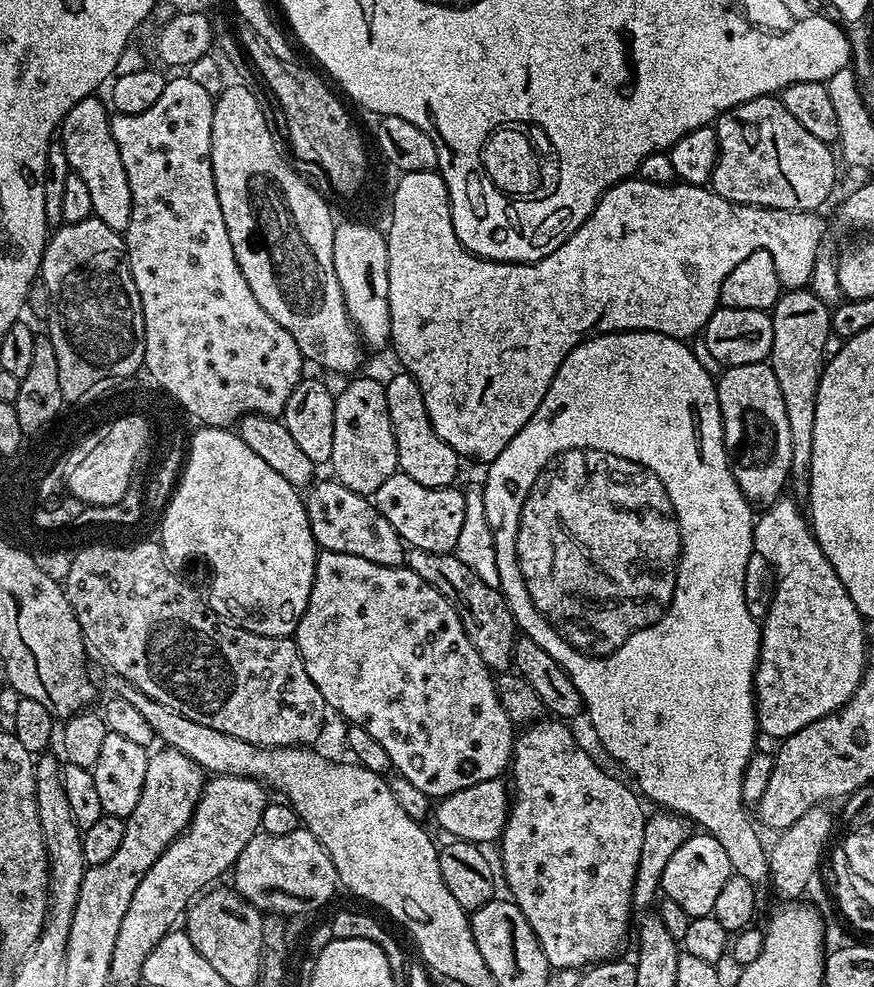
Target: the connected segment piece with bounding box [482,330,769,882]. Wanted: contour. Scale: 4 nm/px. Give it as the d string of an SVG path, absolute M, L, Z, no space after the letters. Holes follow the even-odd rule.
M625 330L625 331L623 331L623 332L606 332L606 333L603 333L603 334L596 334L596 335L593 335L593 336L592 336L592 337L591 337L591 338L588 338L588 339L585 339L585 340L584 340L584 341L583 341L583 344L582 344L582 346L581 346L581 347L578 347L578 348L575 348L575 349L574 349L574 350L570 350L570 354L566 354L566 358L565 358L565 359L564 359L564 361L563 361L563 362L562 362L562 366L558 366L558 374L557 374L557 375L556 375L556 376L555 376L555 378L553 378L553 379L552 379L552 381L551 381L551 382L550 382L550 390L546 390L546 398L542 398L542 402L541 402L541 403L540 403L540 405L539 405L539 406L538 406L538 410L534 410L534 414L533 414L533 415L532 415L532 418L531 418L531 420L530 420L530 422L528 422L528 423L527 423L527 424L526 424L526 426L524 426L524 427L523 427L523 428L522 428L522 430L520 430L520 431L519 431L519 432L518 432L518 434L516 434L516 435L515 435L515 436L514 436L514 438L513 438L513 439L512 439L512 440L511 440L511 441L510 441L510 443L509 443L509 444L508 444L508 445L507 445L507 446L506 446L506 450L502 450L502 454L498 454L498 458L497 458L497 459L496 459L496 460L494 460L494 461L491 461L491 463L489 463L489 464L488 464L488 465L487 465L487 468L488 468L488 477L486 477L486 478L484 478L484 477L483 477L483 480L482 480L482 483L483 483L483 486L484 486L484 501L485 501L485 502L486 502L486 522L490 522L490 530L491 530L491 531L492 531L492 533L493 533L493 534L494 534L494 550L495 550L495 551L496 551L496 557L497 557L497 558L498 558L498 578L499 578L499 579L500 579L500 586L499 586L499 589L500 589L500 591L501 591L501 592L503 592L503 593L504 593L504 601L506 601L506 602L507 602L507 604L508 604L508 608L509 608L509 609L510 609L510 611L512 611L512 616L513 616L513 617L514 617L514 619L515 619L515 620L516 620L516 627L517 627L517 629L519 629L519 631L520 631L520 632L521 632L521 633L523 633L523 635L526 635L526 636L529 636L529 637L530 637L530 638L531 638L531 640L533 640L533 641L534 641L534 642L538 642L538 646L542 646L542 650L546 650L546 654L550 654L550 658L554 658L554 662L558 662L558 666L562 666L562 670L566 670L566 674L567 674L567 675L568 675L568 677L570 677L570 679L571 679L571 680L572 680L572 681L573 681L573 682L574 682L574 686L578 686L578 694L579 694L579 695L580 695L580 698L581 698L581 701L582 701L582 708L583 708L583 711L584 711L584 712L585 712L585 713L586 713L586 716L587 716L587 712L588 712L588 720L589 720L589 722L590 722L590 723L592 723L592 728L593 728L593 730L594 730L594 731L596 731L596 736L597 736L597 738L598 738L598 739L600 739L600 744L601 744L601 746L602 746L602 747L604 747L604 748L605 748L605 750L606 750L606 751L608 751L608 752L609 752L609 754L610 754L610 755L612 755L612 756L613 756L613 758L614 758L614 759L616 759L616 760L617 760L617 762L618 762L618 763L620 763L620 764L621 764L621 766L622 766L622 767L624 767L624 768L625 768L625 770L626 770L626 771L628 771L628 772L629 772L629 774L630 774L630 775L632 775L632 776L633 776L633 778L634 778L634 779L636 779L636 784L637 784L637 785L636 785L636 784L635 784L635 787L636 787L636 788L637 788L637 789L639 789L639 791L640 791L640 792L641 792L641 793L643 793L643 795L644 795L644 796L645 796L645 797L647 797L647 796L646 796L646 795L648 795L648 796L649 796L649 798L650 798L650 799L652 799L652 800L653 800L653 802L654 802L654 803L656 803L656 806L659 806L659 807L660 807L660 808L661 808L661 809L664 809L664 810L667 810L667 811L669 811L669 812L676 812L676 813L677 813L677 814L678 814L678 815L679 815L679 816L685 816L685 818L687 818L687 820L690 820L690 821L692 821L692 823L693 823L693 825L696 825L696 826L699 826L699 827L700 827L700 824L701 824L701 826L702 826L702 827L704 827L704 828L701 828L701 829L703 829L703 831L704 831L704 832L705 832L705 833L707 833L707 835L710 835L710 836L713 836L713 837L714 837L714 838L718 838L718 842L722 842L722 847L724 847L724 848L725 848L725 850L726 850L726 854L730 854L730 862L731 862L731 863L732 863L732 871L733 871L733 873L735 873L735 875L737 875L737 876L744 876L744 877L745 877L745 878L747 878L747 879L748 879L748 880L751 880L751 881L753 881L753 882L761 882L761 881L760 881L760 880L764 880L764 881L767 881L767 880L768 880L768 879L769 879L769 874L768 874L768 852L767 852L767 851L766 851L766 844L765 844L765 848L764 848L764 844L763 844L763 842L762 842L762 841L760 841L760 836L759 836L759 834L758 834L758 833L756 833L756 828L757 828L757 825L756 825L756 824L755 824L755 823L753 823L753 824L754 824L754 825L752 825L752 824L751 824L751 822L750 822L750 821L748 821L748 816L747 816L747 814L746 814L746 813L744 813L744 812L743 812L743 810L744 810L744 811L745 811L745 808L746 808L746 805L745 805L745 802L744 802L744 799L743 799L743 798L742 798L742 774L743 774L743 773L744 773L744 771L745 771L745 770L746 770L746 766L747 766L747 765L748 765L748 763L749 763L749 762L750 762L750 758L751 758L751 757L752 757L752 754L753 754L753 752L755 752L755 751L757 751L757 748L758 748L758 744L756 744L756 736L757 736L757 737L758 737L758 725L757 725L757 722L756 722L756 693L755 693L755 691L754 691L754 685L755 685L755 682L756 682L756 663L757 663L757 662L758 662L758 658L759 658L759 657L760 657L760 630L761 630L761 625L760 625L760 624L759 624L759 623L758 623L758 622L757 622L757 620L756 620L756 619L754 619L754 617L753 617L753 616L752 616L752 615L751 615L751 614L750 614L750 610L746 610L746 598L745 598L745 597L744 597L744 575L745 575L745 574L746 574L746 562L747 562L747 561L748 561L748 560L749 560L749 558L750 558L750 557L751 557L751 556L752 556L752 553L753 553L753 551L754 551L754 549L753 549L753 546L752 546L752 525L753 525L753 523L754 523L754 508L753 508L753 505L751 505L751 504L749 504L749 503L748 503L748 499L747 499L747 498L746 498L746 497L744 497L744 495L743 495L743 494L742 494L742 490L741 490L741 489L740 489L740 487L739 487L739 486L738 486L738 482L737 482L737 481L736 481L736 479L735 479L735 478L734 478L734 474L733 474L733 473L732 473L732 466L731 466L731 463L730 463L730 461L729 461L729 458L728 458L728 451L727 451L727 450L726 450L726 446L725 446L725 445L724 445L724 423L723 423L723 422L722 422L722 414L721 414L721 413L720 413L720 403L719 403L719 402L718 402L718 394L717 394L717 393L716 393L716 385L717 385L717 381L716 381L716 380L715 380L715 379L714 379L714 377L712 377L712 376L711 376L711 374L710 374L710 373L708 373L708 372L707 372L707 371L706 371L706 370L702 370L702 362L698 362L698 358L694 358L694 354L693 354L693 353L692 353L692 349L691 349L691 347L689 347L689 345L688 345L688 344L687 344L687 343L685 343L685 341L684 341L684 340L683 340L683 339L680 339L680 338L677 338L677 337L675 337L675 336L663 336L663 335L662 335L662 334L658 334L658 333L657 333L657 332L633 332L633 331L631 331L631 330ZM666 494L671 494L671 496L672 496L672 498L674 498L674 500L676 500L676 502L678 502L678 504L682 504L682 508L680 508L680 510L676 510L676 512L680 512L680 516L679 516L679 518L678 518L678 522L679 522L679 526L680 526L680 528L681 528L681 529L682 529L682 530L683 530L683 531L684 531L684 532L685 532L685 533L686 533L686 535L683 535L683 536L682 536L682 537L681 537L681 547L683 547L683 548L684 548L684 549L686 549L686 554L688 554L688 552L690 552L690 554L696 554L696 552L698 552L698 550L704 550L704 552L710 552L710 554L712 554L712 556L716 556L716 560L720 560L720 562L722 562L722 584L720 584L720 592L718 592L718 596L716 596L716 592L714 592L714 598L710 598L710 600L706 600L706 598L704 598L704 600L702 600L702 602L696 602L696 600L694 600L694 592L682 592L682 596L680 596L680 594L673 594L673 595L672 595L672 601L671 601L671 602L670 602L670 610L666 610L666 611L665 611L665 612L664 612L664 613L663 613L663 614L662 614L662 620L660 620L660 624L658 624L658 626L654 626L654 628L650 628L650 630L644 630L644 626L642 626L642 628L640 628L640 626L636 626L636 628L632 628L632 630L630 630L630 632L628 632L628 634L626 634L626 640L624 640L624 642L620 642L620 628L618 628L618 640L616 640L616 642L612 642L612 640L602 640L602 642L600 642L600 640L598 640L598 642L596 642L596 634L594 634L594 632L598 632L598 630L596 630L596 626L604 626L604 620L602 620L602 624L598 624L598 622L596 622L596 620L594 620L594 618L598 618L598 616L596 616L596 614L594 614L594 616L590 616L590 608L589 608L589 607L586 607L586 606L581 606L581 607L580 607L580 608L579 608L579 610L578 610L578 611L570 611L570 610L567 610L567 609L566 609L566 608L561 608L561 607L558 607L558 606L549 606L549 607L547 607L547 608L545 608L545 609L543 609L543 608L537 608L537 606L536 606L536 604L535 604L535 602L534 602L534 601L533 601L533 600L532 600L532 598L542 598L542 590L540 590L540 588L544 588L544 586L550 586L550 562L552 562L552 560L550 560L550 558L544 558L544 556L556 556L556 552L558 552L558 550L556 550L556 546L558 546L558 542L560 542L560 540L562 540L562 538L570 538L570 534L566 534L566 532L568 532L568 530L566 530L566 524L570 524L570 526L572 526L572 516L574 516L574 510L572 510L572 508L586 508L586 510L578 510L578 520L580 520L580 522L582 522L582 520L586 520L586 516L588 516L588 522L592 522L592 526L594 526L594 524L596 524L596 522L604 522L604 518L606 518L606 516L608 516L608 514L610 514L610 512L606 512L606 510L610 510L610 508L614 508L614 510L624 510L624 508L630 508L630 510L634 510L634 512L636 512L636 516L638 516L638 524L640 524L640 528L644 528L644 518L648 518L648 516L650 516L650 518L652 518L652 516L654 516L654 514L662 514L662 518L670 518L670 516L668 516L668 514L670 514L670 512L668 512L668 507L669 507L669 506L670 506L670 501L668 501L668 500L666 500ZM531 568L536 568L536 570L540 570L540 572L544 572L544 576L526 576L526 578L536 578L536 580L542 580L542 582L538 582L538 586L540 586L540 588L538 588L538 590L529 590L529 589L528 589L528 588L527 588L527 587L526 587L526 584L525 584L525 581L524 581L524 580L523 580L523 579L522 579L522 573L524 573L524 574L526 574L526 573L527 573L527 572L529 572L529 571L530 571L530 569L531 569Z

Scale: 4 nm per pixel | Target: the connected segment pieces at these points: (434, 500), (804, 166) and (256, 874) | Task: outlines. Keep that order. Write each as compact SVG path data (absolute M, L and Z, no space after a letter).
M398 470L378 486L374 503L382 518L386 518L386 522L390 522L390 526L394 526L404 539L405 545L431 552L455 553L462 518L466 518L466 502L459 487L422 486L422 482L414 482L414 478Z
M775 95L759 96L734 106L715 121L714 127L720 153L710 187L719 199L810 213L827 202L836 184L837 157L829 145L805 130Z
M303 826L294 830L294 834L281 836L257 834L250 838L250 842L246 842L246 850L242 850L242 854L238 854L236 859L235 876L234 888L242 898L250 901L261 913L276 913L285 918L312 914L315 908L322 907L335 894L336 888L338 889L334 862L330 862L330 854L326 854L322 842L318 842L318 838L314 838L314 834L310 834Z

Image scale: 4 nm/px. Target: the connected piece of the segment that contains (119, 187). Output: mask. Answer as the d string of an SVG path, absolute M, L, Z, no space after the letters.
M93 94L82 98L71 108L58 129L58 143L66 150L66 162L69 169L86 186L90 194L92 214L97 216L110 230L124 233L130 222L132 195L130 194L130 178L126 178L126 166L122 166L122 154L118 154L118 146L114 142L112 121L109 109Z

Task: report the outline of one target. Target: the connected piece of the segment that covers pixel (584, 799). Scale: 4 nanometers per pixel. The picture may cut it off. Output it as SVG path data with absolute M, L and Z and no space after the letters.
M541 718L534 724L527 725L524 732L515 737L512 746L512 763L510 765L510 776L512 772L512 784L514 789L515 803L511 805L508 813L508 821L504 827L504 835L498 841L500 848L500 864L502 869L502 880L508 883L511 899L526 914L526 922L534 930L542 950L546 954L549 965L553 969L575 968L577 970L587 969L593 964L607 962L617 955L620 943L628 936L628 919L634 916L632 907L632 891L634 890L634 874L638 870L638 854L642 854L642 834L644 833L644 822L646 811L640 805L641 797L631 787L627 788L620 780L615 780L608 772L603 772L598 765L592 761L592 756L576 741L576 736L567 728L565 721L560 718Z

